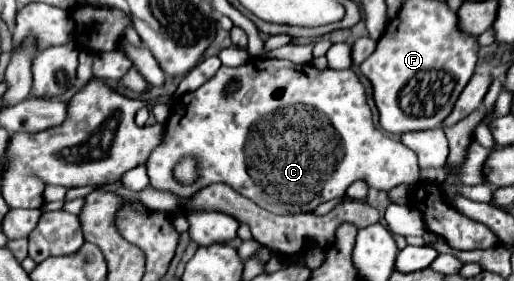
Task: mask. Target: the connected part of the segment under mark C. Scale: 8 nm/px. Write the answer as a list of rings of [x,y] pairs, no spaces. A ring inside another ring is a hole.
[[[256,57],[242,67],[220,67],[200,89],[176,99],[174,111],[166,119],[164,141],[148,157],[148,175],[154,189],[170,191],[184,199],[212,183],[226,183],[256,205],[278,215],[288,215],[302,211],[294,203],[306,203],[306,213],[312,213],[320,203],[346,195],[346,189],[358,179],[380,191],[390,191],[402,183],[414,185],[420,181],[420,167],[408,147],[372,123],[366,91],[356,73],[350,69],[316,71],[312,65]],[[230,83],[236,83],[236,91],[232,93],[226,91]],[[184,155],[196,155],[200,163],[200,179],[192,187],[176,183],[172,175],[176,161]]]

